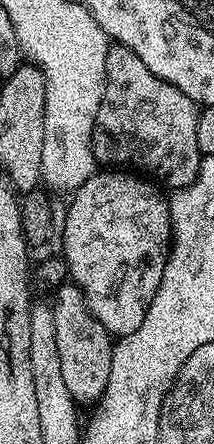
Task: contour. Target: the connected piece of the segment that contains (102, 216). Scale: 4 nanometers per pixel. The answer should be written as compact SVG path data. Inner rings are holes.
M97 171L72 194L73 202L65 209L65 253L72 284L81 288L87 307L103 323L110 335L118 338L131 335L143 323L147 307L163 279L165 264L173 236L169 222L169 202L166 194L152 180L133 171Z

